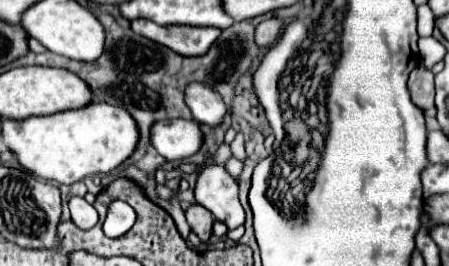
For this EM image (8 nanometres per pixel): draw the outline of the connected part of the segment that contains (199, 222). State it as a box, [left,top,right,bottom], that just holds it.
[185,203,213,243]

